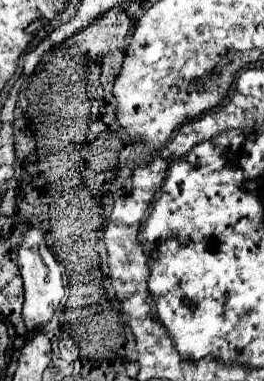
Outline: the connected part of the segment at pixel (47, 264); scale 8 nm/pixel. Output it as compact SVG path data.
M31 226L23 234L23 242L17 248L17 266L23 276L23 288L25 288L25 304L23 304L23 320L27 330L37 330L39 326L47 324L53 316L53 312L59 308L59 302L65 294L63 280L61 280L61 270L55 260L55 256L49 252L43 230L37 226Z

